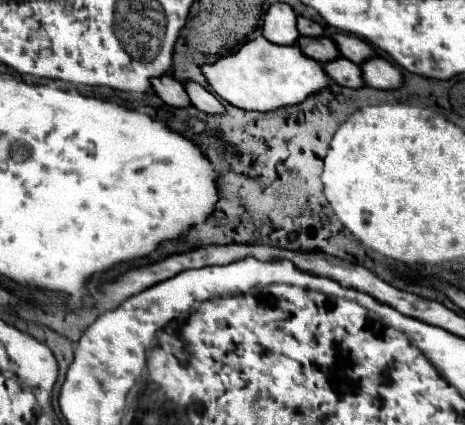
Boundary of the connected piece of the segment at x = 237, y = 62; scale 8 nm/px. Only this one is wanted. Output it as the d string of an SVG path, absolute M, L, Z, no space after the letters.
M262 36L246 42L236 54L228 54L214 64L204 64L202 74L218 98L240 110L254 112L268 112L304 102L304 98L330 84L330 78L324 76L322 64L304 58L296 44L276 46Z

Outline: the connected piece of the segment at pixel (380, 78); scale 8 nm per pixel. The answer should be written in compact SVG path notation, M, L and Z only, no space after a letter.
M368 58L362 66L362 78L366 82L366 86L370 88L380 88L380 90L390 90L390 88L398 88L402 84L402 74L400 70L384 60L384 58Z

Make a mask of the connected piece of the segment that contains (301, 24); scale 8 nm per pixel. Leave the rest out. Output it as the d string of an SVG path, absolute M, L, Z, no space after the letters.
M298 16L298 32L302 36L322 36L324 34L324 28L320 24L316 24L314 20L310 18L304 18L304 16Z

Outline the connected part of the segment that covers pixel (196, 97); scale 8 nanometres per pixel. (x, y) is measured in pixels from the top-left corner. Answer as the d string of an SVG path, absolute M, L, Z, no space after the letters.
M192 80L190 82L184 82L184 90L190 96L192 106L196 106L198 110L208 112L208 114L220 114L220 112L224 112L222 102L212 92L208 92L206 88L202 88L200 84L196 84Z

